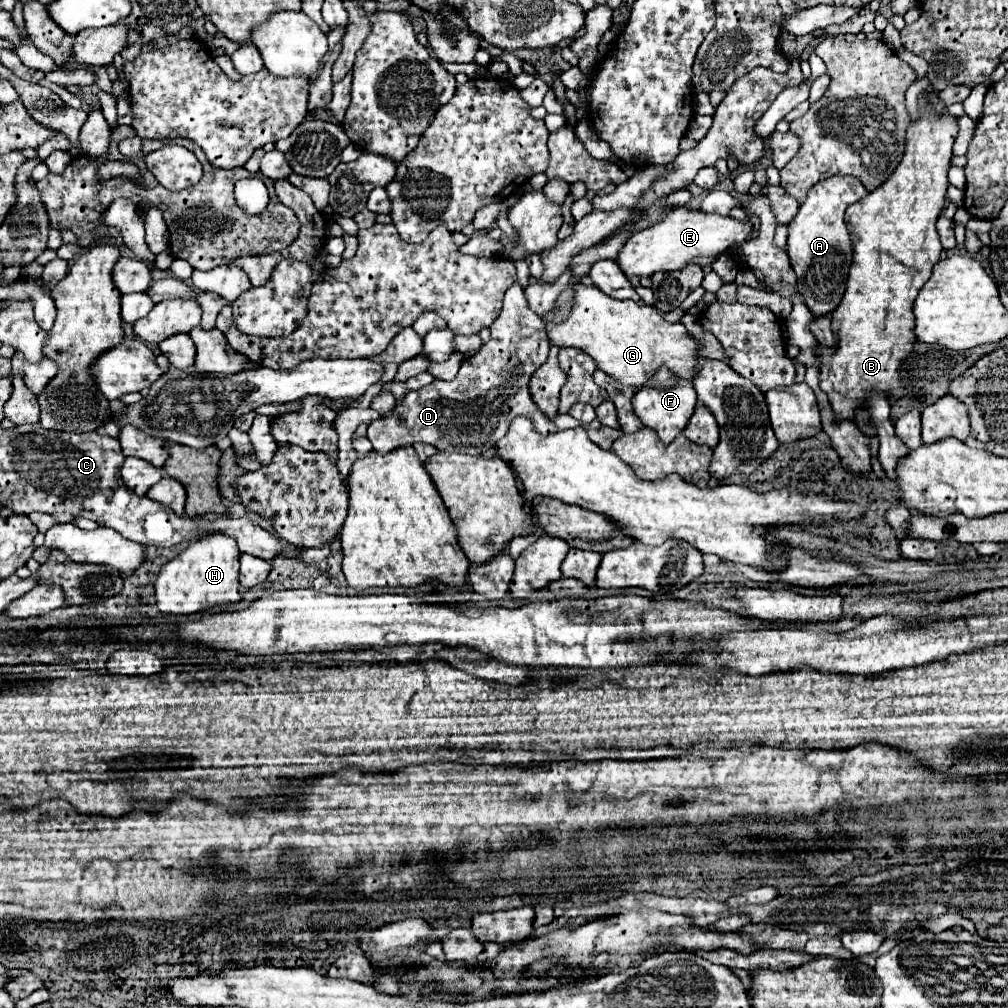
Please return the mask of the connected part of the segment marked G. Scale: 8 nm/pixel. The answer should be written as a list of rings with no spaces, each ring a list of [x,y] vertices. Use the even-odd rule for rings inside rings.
[[[576,283],[572,293],[574,293],[574,301],[572,301],[572,307],[570,307],[570,313],[566,315],[566,319],[562,323],[552,323],[552,321],[546,323],[548,341],[552,345],[582,349],[596,361],[598,369],[602,369],[604,373],[622,381],[624,385],[632,385],[638,389],[640,389],[640,385],[646,385],[646,381],[652,377],[652,373],[660,365],[666,365],[670,371],[674,371],[682,379],[688,379],[688,381],[692,379],[692,375],[696,373],[698,343],[694,337],[690,337],[690,333],[686,331],[686,327],[682,323],[664,321],[664,317],[658,313],[658,309],[654,309],[650,305],[638,305],[632,299],[628,299],[628,301],[612,299],[606,293],[602,293],[600,289],[596,289],[594,285]]]

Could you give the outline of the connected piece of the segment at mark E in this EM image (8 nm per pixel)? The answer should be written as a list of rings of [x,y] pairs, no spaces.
[[[676,207],[670,215],[664,215],[664,221],[642,229],[640,233],[632,233],[632,237],[620,249],[616,263],[626,277],[652,277],[658,271],[674,271],[688,263],[708,265],[718,259],[718,255],[726,253],[726,249],[736,243],[744,241],[752,231],[750,223],[736,221],[732,217],[722,215],[708,215],[688,207]]]

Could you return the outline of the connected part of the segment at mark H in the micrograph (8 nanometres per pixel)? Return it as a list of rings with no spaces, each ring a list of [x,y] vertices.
[[[220,531],[200,535],[182,553],[162,565],[154,583],[156,605],[160,613],[186,615],[220,603],[240,601],[242,595],[238,591],[238,557],[240,551],[232,535],[224,535]]]

